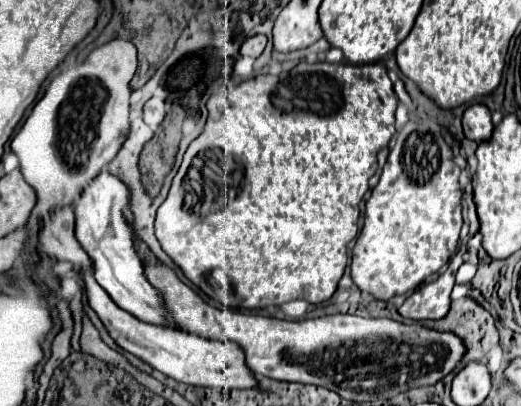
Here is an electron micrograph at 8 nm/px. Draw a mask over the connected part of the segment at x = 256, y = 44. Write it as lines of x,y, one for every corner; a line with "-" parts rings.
255,35
249,37
243,45
241,45
241,55
249,55
249,57
259,57
263,53
267,45
267,37
265,35

